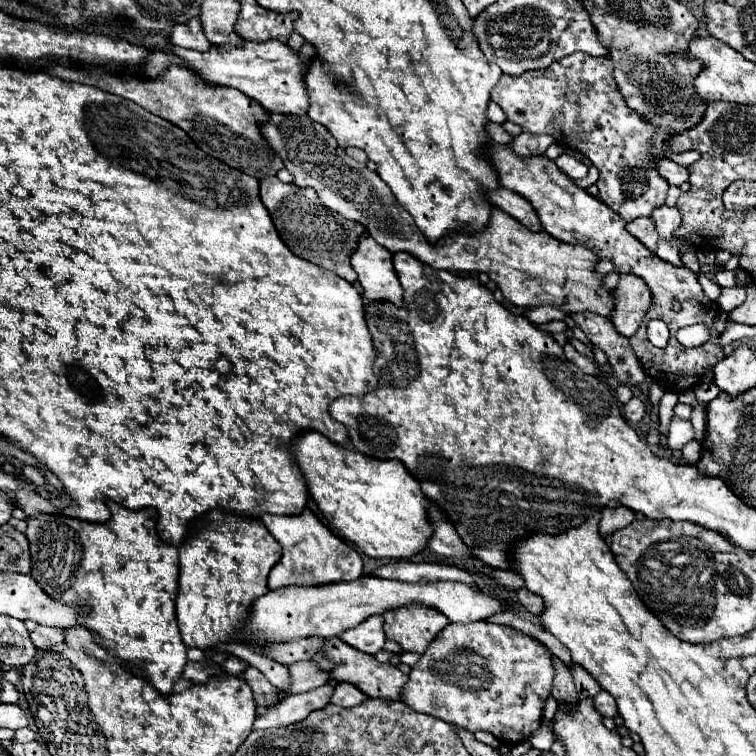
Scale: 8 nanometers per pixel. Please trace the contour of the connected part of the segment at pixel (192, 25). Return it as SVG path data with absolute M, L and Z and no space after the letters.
M198 17L190 19L184 25L176 25L170 33L170 43L186 49L198 49L198 51L206 51L212 47L202 33L202 23Z

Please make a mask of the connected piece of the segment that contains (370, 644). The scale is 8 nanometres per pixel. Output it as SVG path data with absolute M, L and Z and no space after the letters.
M370 617L362 625L344 631L340 635L340 639L344 643L352 645L354 649L362 651L362 653L376 655L384 647L384 641L386 641L386 637L384 637L384 619L382 617Z

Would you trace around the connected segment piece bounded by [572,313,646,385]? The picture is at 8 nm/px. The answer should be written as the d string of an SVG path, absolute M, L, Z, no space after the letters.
M576 313L572 315L576 325L586 333L590 343L600 347L608 355L608 363L614 369L614 375L624 383L640 385L646 379L646 373L640 369L640 361L626 337L622 337L610 319L598 317L594 313Z

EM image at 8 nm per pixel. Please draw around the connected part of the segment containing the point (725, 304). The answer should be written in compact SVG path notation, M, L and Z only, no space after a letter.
M732 287L732 289L722 289L718 305L722 311L730 313L730 309L736 309L736 305L742 305L744 301L746 301L746 289Z

